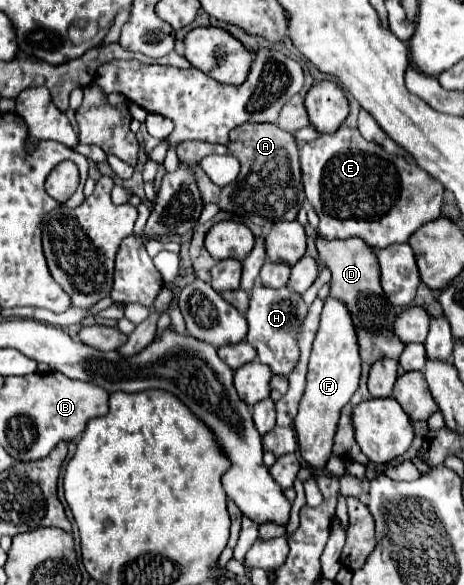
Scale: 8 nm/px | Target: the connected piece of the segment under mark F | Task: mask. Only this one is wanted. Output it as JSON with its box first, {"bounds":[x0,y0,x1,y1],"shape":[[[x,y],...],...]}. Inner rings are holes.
{"bounds":[295,296,361,470],"shape":[[[329,296],[323,304],[319,330],[313,340],[313,350],[309,358],[307,388],[295,418],[299,452],[313,470],[323,470],[329,460],[341,408],[355,394],[359,386],[359,376],[361,376],[361,360],[359,360],[357,334],[351,322],[351,314],[343,302]]]}

